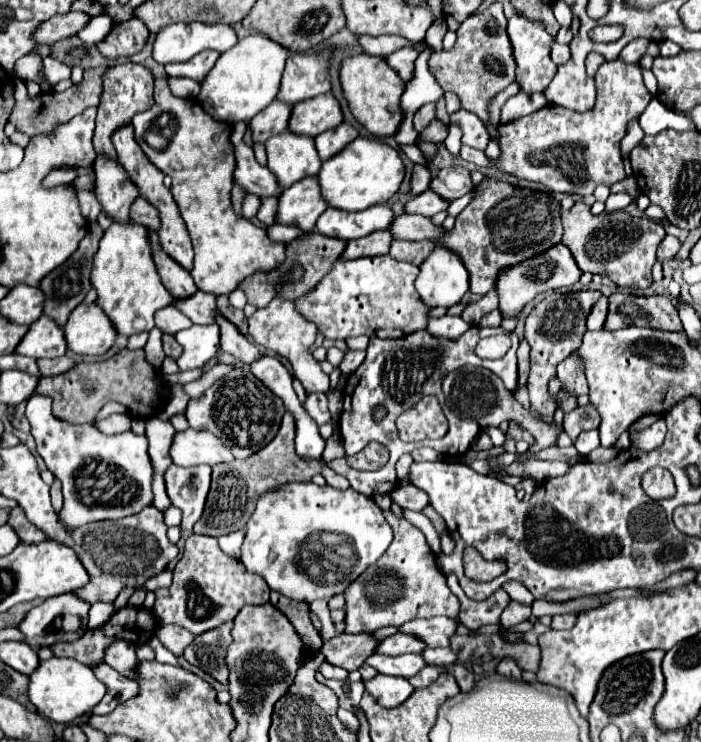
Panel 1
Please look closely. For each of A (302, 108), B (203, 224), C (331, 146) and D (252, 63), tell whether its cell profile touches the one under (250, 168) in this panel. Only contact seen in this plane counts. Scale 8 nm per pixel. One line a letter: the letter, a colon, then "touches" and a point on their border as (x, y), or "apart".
A: apart
B: touches (233, 154)
C: apart
D: touches (240, 121)

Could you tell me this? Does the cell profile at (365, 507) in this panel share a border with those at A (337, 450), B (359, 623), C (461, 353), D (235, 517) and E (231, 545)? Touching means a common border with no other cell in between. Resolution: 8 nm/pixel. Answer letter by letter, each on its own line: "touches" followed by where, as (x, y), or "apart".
A: apart
B: touches (379, 557)
C: touches (360, 492)
D: touches (269, 489)
E: touches (241, 544)

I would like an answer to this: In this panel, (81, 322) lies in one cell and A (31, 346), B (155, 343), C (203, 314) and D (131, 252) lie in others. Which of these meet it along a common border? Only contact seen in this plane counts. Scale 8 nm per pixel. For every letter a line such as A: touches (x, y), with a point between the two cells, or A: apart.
A: touches (65, 340)
B: apart
C: apart
D: touches (106, 317)

